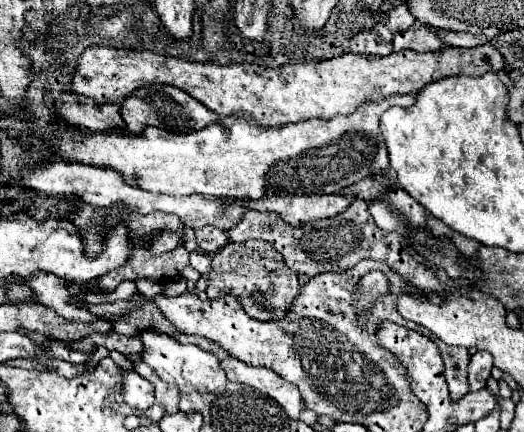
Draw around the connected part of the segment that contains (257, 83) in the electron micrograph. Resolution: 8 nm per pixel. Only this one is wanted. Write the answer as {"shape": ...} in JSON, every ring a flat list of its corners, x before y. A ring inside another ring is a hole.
{"shape":[[484,44,478,48,444,48,440,52,414,52,414,50,404,50,398,54,390,56,368,56,368,54,342,54,338,58,322,60,322,62,298,62,294,66,278,66,278,68,266,68,266,66,256,66,256,64,230,64,230,66,220,66,220,64,202,64,202,62,190,62,190,60,180,60,174,56,162,56,150,50,124,50,124,48,114,48,114,46,88,46,76,64,76,70,70,78,70,88,76,96,88,98,96,104,106,104,106,102,120,102,124,100,132,90,140,86,150,86,150,84,172,84,178,86,180,90,188,92,196,100,200,100,206,108,220,116,230,116,238,110,250,112,262,126,282,126,290,122,300,122,300,120,310,120,310,118,332,118,336,114,352,114,360,104,366,102,382,102,386,96,402,96,410,92,422,90,426,84,446,78,446,76,482,76,490,70,498,72,504,66,502,54,492,46]]}

